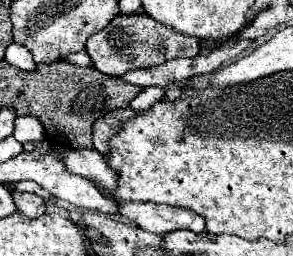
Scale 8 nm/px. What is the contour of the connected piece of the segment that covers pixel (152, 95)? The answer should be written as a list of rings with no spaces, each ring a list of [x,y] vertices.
[[[153,86],[153,88],[145,88],[137,98],[131,100],[131,108],[133,108],[135,112],[151,110],[151,108],[153,108],[157,102],[161,102],[163,98],[169,100],[169,98],[167,98],[167,90],[169,90],[169,86],[164,88],[155,88],[155,86]]]

